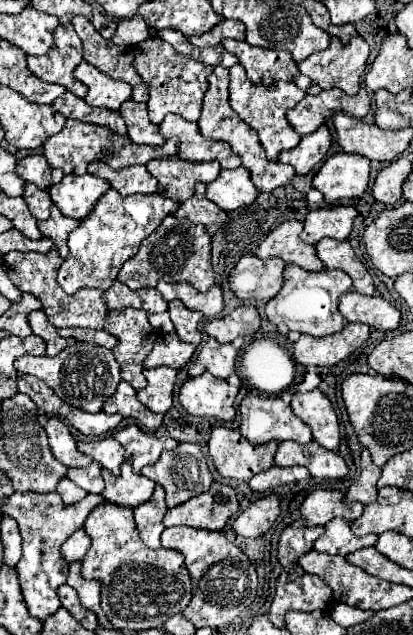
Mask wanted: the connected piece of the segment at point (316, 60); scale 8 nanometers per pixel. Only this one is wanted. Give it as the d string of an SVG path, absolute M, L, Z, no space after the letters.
M332 36L330 46L326 50L314 52L304 62L300 62L298 68L300 68L300 72L304 76L308 76L312 80L312 84L320 86L322 90L340 88L346 94L356 94L360 90L360 78L364 76L368 52L370 52L370 48L368 48L368 44L366 44L366 40L362 36L352 36L352 40L348 44L342 44L340 38Z

